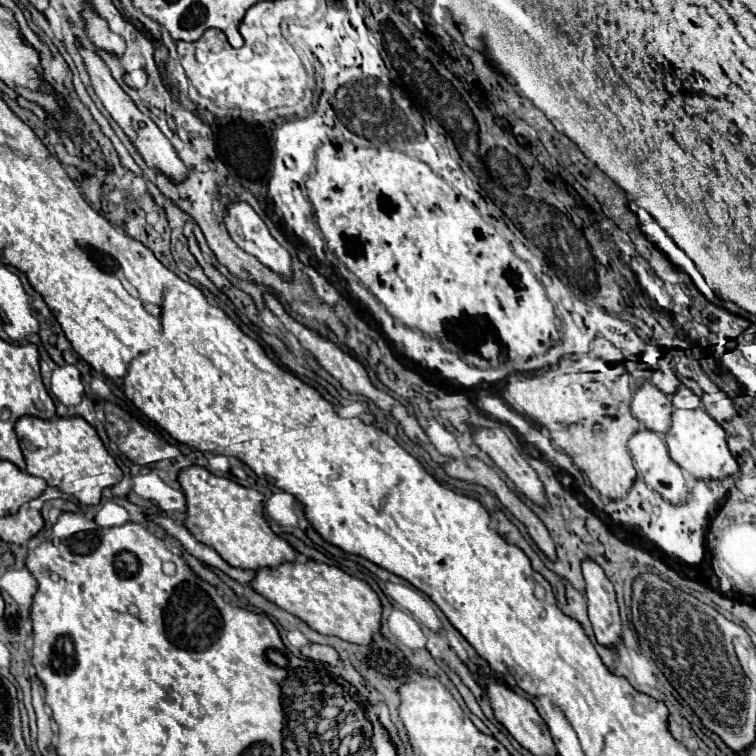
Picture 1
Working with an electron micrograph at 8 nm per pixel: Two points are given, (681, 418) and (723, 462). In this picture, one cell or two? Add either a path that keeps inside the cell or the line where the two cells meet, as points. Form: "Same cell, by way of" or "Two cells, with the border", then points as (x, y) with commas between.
Same cell, by way of (701, 440)

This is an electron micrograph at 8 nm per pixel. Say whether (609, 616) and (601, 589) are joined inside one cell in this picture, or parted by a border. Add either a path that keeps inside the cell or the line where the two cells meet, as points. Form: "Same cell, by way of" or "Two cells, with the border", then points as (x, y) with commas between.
Same cell, by way of (606, 604)

